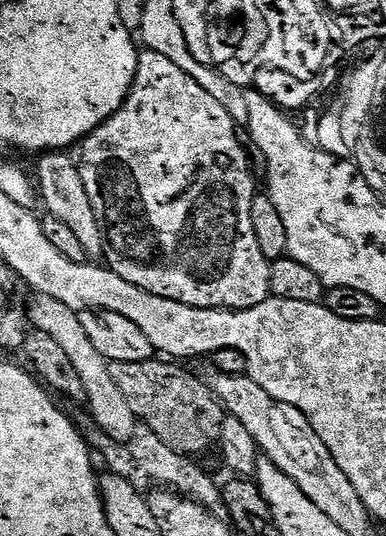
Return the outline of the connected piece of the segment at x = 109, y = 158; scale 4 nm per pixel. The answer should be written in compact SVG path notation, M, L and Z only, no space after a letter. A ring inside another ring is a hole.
M148 51L139 52L139 71L135 75L133 85L125 97L125 101L113 117L104 121L96 131L91 132L86 139L82 140L83 156L78 156L77 164L81 178L85 183L86 192L97 215L97 221L103 230L106 243L105 263L112 271L115 271L125 281L145 289L151 295L157 297L169 297L173 301L181 301L181 305L200 307L201 309L217 309L218 307L233 311L244 311L253 305L261 305L271 295L270 269L272 260L261 253L261 245L257 245L257 233L253 233L253 201L257 194L255 182L256 176L251 170L251 160L248 152L243 152L239 144L240 132L237 130L233 117L225 113L220 103L213 96L205 93L185 69L177 69L165 53Z

